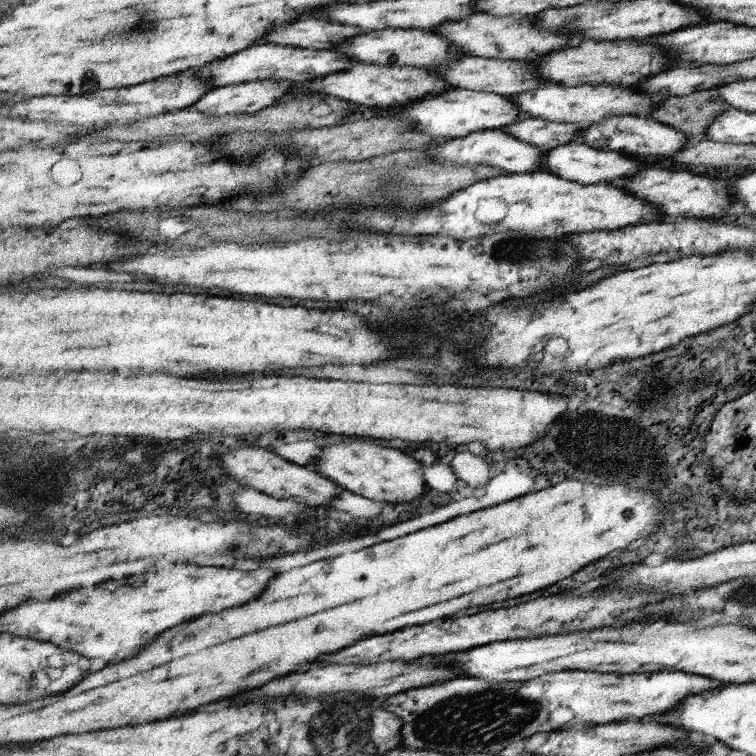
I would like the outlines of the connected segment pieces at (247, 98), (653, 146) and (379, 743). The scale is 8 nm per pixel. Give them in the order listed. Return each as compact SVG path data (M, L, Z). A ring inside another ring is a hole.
M253 80L212 89L196 106L206 114L224 117L253 113L278 102L289 88L288 81Z
M610 116L602 122L594 122L588 128L580 130L581 142L588 143L597 149L620 151L622 154L628 156L661 156L666 159L678 153L688 142L682 132L665 126L656 120L644 116Z
M376 707L372 713L370 740L378 754L400 748L403 744L403 720L393 712Z

